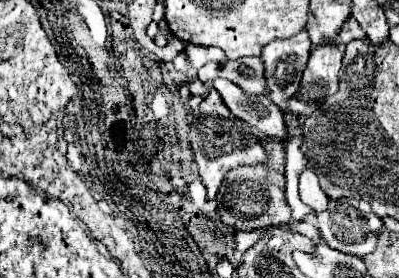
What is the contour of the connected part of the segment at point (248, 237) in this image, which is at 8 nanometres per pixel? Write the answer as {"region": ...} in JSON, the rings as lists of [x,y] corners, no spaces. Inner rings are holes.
{"region":[[[263,228],[261,232],[259,232],[259,230],[257,230],[257,232],[255,232],[255,230],[253,230],[253,232],[237,232],[237,234],[235,234],[235,248],[237,248],[239,252],[245,252],[245,250],[251,248],[267,230],[271,230],[271,228]]]}

